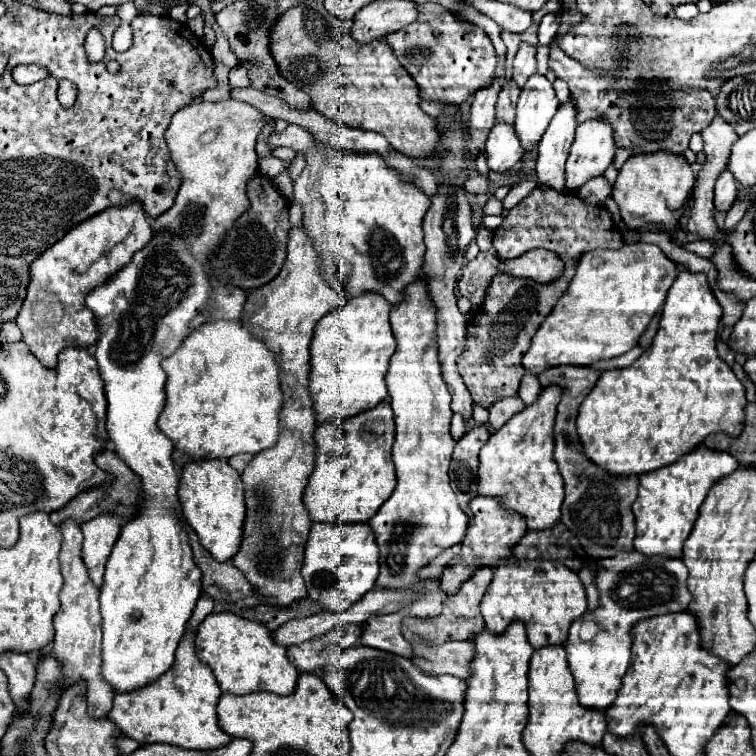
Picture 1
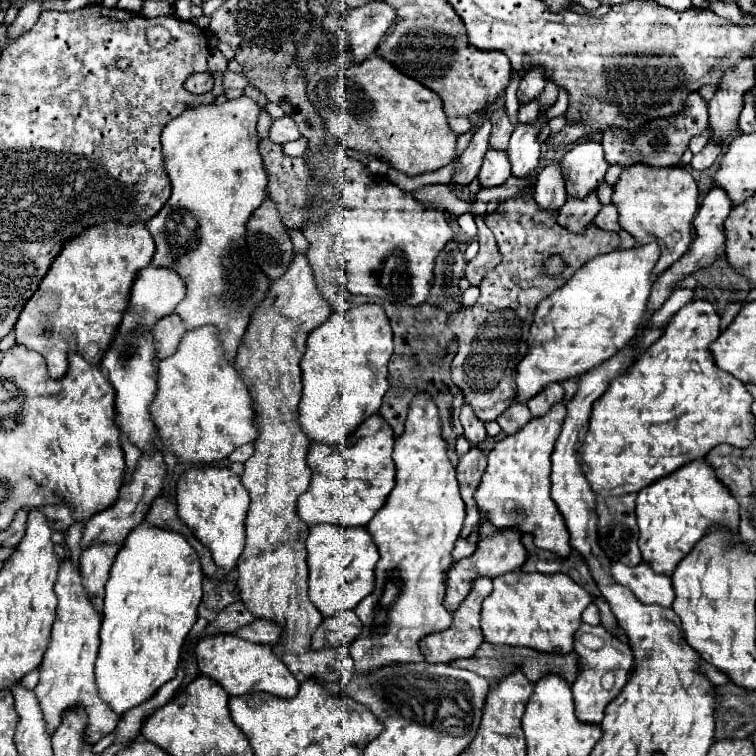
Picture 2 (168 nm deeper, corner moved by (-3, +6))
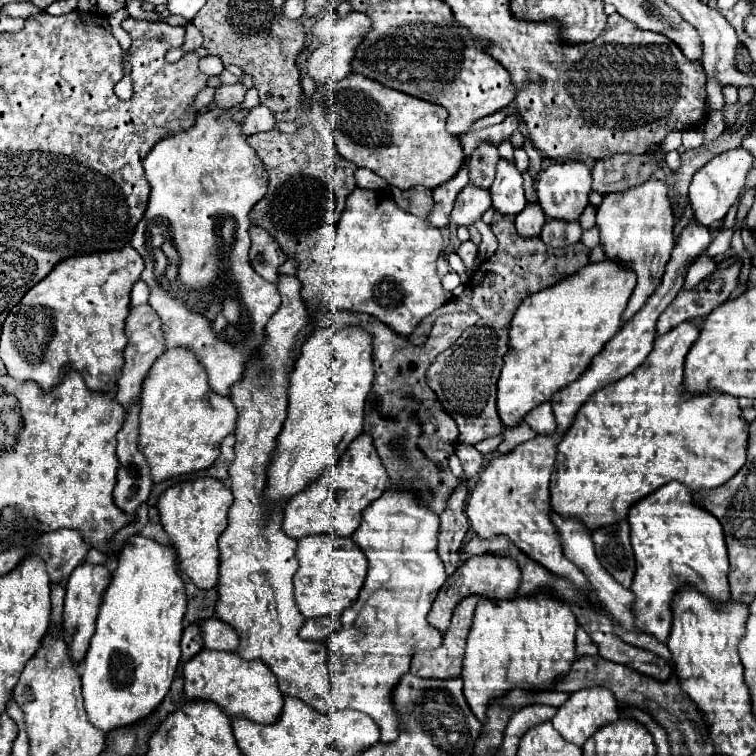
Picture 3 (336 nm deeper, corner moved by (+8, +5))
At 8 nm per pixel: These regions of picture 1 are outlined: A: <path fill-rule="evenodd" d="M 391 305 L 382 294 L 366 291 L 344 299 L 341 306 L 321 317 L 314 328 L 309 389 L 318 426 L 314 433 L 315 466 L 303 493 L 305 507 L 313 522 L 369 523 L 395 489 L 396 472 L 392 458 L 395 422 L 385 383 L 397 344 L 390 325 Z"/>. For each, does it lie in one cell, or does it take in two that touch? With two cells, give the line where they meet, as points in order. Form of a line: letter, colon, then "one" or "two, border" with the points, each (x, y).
A: two, border (387, 399), (344, 419), (327, 419), (318, 424)

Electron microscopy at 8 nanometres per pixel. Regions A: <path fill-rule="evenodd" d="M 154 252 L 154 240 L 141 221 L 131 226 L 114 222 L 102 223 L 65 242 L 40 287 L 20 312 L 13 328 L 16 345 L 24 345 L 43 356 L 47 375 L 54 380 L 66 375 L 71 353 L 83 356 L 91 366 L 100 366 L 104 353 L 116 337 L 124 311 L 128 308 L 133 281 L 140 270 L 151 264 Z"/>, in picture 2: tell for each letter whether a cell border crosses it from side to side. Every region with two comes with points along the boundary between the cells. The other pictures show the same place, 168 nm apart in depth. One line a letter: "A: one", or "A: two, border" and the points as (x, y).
A: one

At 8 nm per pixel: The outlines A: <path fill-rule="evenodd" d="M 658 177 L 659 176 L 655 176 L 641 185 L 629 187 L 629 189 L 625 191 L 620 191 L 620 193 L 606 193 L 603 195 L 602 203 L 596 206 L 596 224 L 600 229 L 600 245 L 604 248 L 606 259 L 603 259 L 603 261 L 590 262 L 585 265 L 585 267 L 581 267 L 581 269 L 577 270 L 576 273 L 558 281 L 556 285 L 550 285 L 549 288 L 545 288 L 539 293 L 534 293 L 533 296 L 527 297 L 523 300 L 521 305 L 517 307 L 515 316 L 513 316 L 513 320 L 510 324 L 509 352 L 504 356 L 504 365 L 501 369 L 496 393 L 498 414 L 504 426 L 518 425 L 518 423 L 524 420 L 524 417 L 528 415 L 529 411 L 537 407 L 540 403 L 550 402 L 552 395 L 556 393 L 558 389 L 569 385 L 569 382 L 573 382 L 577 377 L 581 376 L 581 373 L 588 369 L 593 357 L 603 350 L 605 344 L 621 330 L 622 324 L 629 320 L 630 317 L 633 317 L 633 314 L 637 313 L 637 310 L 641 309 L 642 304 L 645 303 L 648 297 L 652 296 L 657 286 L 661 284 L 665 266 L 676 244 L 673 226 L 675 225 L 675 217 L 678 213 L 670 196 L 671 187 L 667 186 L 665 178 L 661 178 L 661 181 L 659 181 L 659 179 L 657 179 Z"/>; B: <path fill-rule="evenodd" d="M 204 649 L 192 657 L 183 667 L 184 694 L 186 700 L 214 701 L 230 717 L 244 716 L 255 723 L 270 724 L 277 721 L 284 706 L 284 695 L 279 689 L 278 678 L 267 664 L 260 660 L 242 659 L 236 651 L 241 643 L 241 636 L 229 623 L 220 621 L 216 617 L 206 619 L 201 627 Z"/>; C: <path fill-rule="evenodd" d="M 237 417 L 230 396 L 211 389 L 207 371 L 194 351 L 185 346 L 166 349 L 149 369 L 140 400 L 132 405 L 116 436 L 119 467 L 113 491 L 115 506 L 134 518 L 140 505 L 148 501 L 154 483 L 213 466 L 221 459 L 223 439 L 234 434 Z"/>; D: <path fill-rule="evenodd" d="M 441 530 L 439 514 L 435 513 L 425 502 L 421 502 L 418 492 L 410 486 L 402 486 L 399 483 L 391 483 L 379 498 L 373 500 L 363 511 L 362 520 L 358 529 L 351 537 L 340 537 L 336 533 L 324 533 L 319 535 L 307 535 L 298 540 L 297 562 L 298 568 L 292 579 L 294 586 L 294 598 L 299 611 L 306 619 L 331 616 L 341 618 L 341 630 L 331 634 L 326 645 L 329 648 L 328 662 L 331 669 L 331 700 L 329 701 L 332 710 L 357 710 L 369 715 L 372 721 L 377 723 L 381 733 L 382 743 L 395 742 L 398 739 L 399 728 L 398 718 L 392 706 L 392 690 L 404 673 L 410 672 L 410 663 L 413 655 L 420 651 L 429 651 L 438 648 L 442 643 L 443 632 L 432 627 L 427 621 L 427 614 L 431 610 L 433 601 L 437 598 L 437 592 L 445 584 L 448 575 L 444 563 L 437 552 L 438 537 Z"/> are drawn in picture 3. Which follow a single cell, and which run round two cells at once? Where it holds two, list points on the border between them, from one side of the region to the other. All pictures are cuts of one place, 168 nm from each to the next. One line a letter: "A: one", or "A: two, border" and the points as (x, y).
A: two, border (606, 259), (611, 258), (626, 264), (636, 276), (634, 287), (622, 312), (623, 322)
B: two, border (204, 648), (220, 650), (235, 652)
C: two, border (139, 401), (138, 449), (148, 464), (150, 476), (154, 482)
D: two, border (351, 537), (366, 559), (366, 575), (356, 599), (340, 616)

